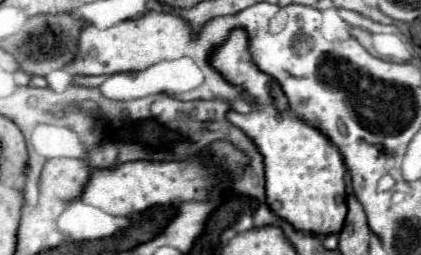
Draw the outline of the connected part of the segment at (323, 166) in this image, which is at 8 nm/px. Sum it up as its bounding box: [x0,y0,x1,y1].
[210,30,348,236]

